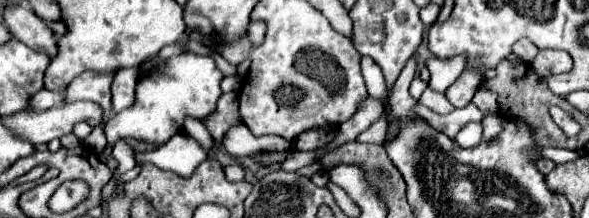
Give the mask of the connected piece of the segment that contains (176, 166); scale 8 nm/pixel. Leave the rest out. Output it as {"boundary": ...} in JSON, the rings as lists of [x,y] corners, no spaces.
{"boundary":[[[186,132],[174,135],[163,147],[135,154],[137,163],[151,163],[159,169],[175,171],[181,177],[191,177],[199,161],[205,161],[207,153]]]}

